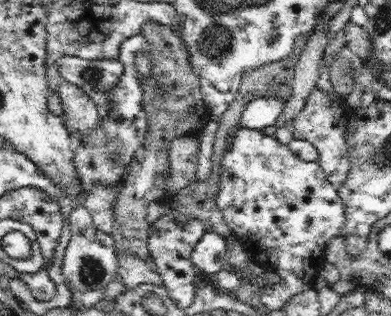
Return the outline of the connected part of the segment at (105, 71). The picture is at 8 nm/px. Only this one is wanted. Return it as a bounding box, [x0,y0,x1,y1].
[56,55,123,113]

